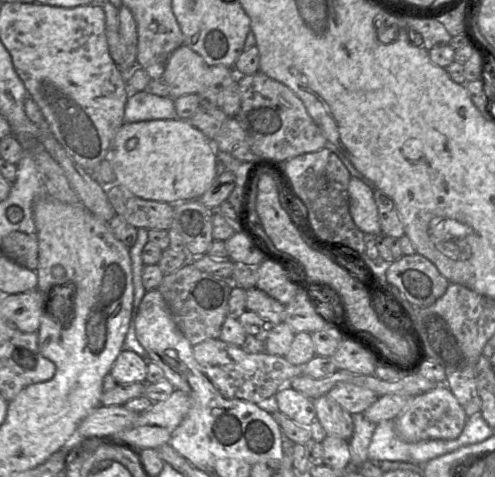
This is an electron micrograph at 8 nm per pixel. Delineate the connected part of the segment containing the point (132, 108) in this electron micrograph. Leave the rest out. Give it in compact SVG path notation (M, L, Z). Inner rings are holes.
M145 90L129 93L124 109L124 122L178 118L174 99L161 97Z

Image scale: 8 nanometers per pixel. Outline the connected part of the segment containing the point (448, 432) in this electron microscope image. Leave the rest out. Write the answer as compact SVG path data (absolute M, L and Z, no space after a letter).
M445 384L411 399L405 409L393 420L398 437L407 443L425 440L454 440L463 431L467 420L463 408Z

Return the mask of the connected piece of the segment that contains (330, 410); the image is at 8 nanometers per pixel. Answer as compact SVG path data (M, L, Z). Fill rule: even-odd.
M326 394L313 400L316 420L320 422L327 436L349 441L353 435L352 415Z

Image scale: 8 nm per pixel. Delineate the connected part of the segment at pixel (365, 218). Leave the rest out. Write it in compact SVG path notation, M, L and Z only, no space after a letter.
M351 176L349 185L349 212L363 233L381 233L378 208L372 189L360 179Z

